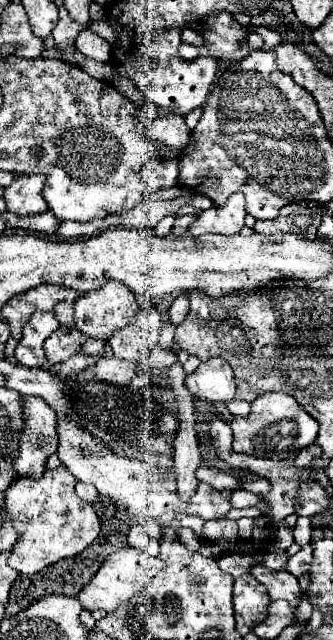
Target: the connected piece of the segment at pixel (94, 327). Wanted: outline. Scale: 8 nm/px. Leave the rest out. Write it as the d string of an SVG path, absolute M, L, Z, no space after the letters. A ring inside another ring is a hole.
M109 280L103 288L95 292L87 292L79 300L75 300L75 326L85 336L107 340L115 330L131 324L137 312L139 312L139 304L135 302L133 292L121 282Z

